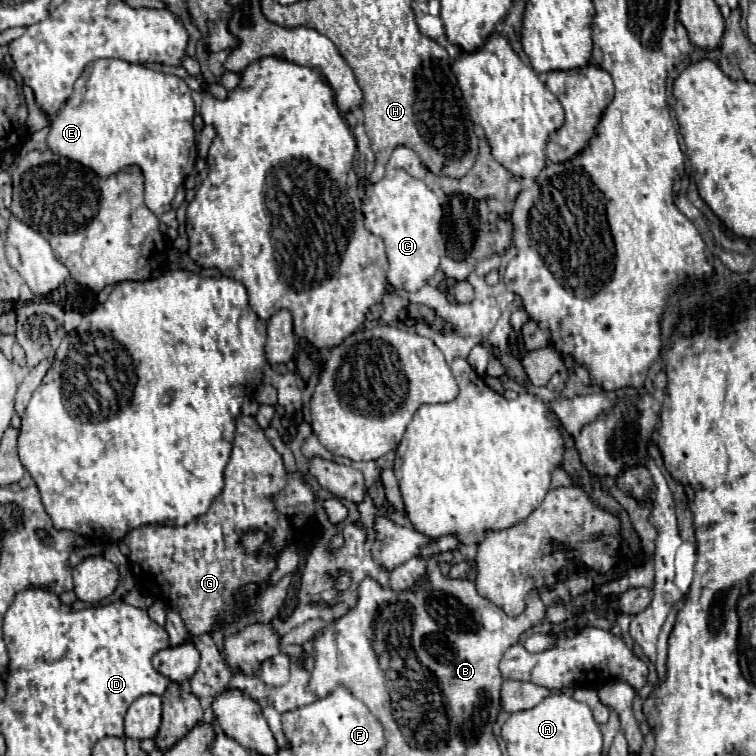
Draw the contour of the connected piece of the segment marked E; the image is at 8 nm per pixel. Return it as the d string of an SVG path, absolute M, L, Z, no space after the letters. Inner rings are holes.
M95 60L73 88L73 96L51 122L47 144L51 152L75 160L101 178L125 166L139 166L145 176L145 204L161 216L171 210L171 200L197 158L191 90L185 80L161 74L147 65L123 60Z

